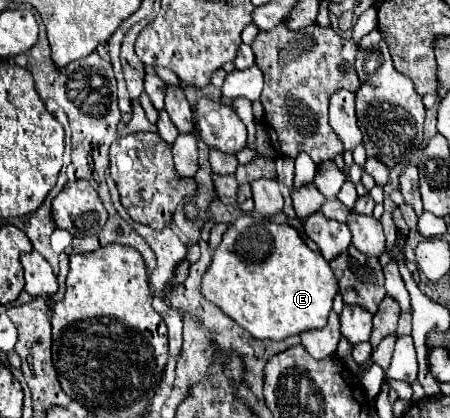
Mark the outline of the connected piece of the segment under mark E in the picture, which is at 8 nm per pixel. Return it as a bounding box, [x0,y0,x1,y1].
[202,216,338,340]

